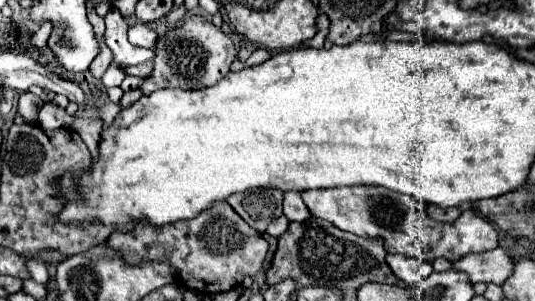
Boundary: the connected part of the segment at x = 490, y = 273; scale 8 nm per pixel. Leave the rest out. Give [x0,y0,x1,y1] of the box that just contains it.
[454,247,512,285]

